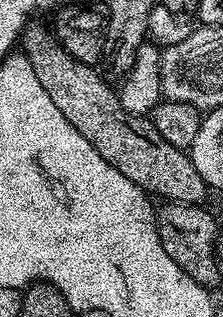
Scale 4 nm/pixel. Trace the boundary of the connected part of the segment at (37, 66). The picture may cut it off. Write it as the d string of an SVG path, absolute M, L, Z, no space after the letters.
M36 24L26 25L25 32L21 34L20 44L35 75L39 75L39 83L43 83L47 95L51 95L51 103L55 103L55 107L63 111L67 123L71 123L71 127L75 127L75 131L79 131L79 135L83 135L83 139L87 139L91 147L95 147L95 151L99 151L99 155L103 155L103 159L107 159L107 163L115 167L115 171L123 172L127 179L131 179L145 192L155 197L165 197L161 199L173 203L202 204L205 193L207 194L207 186L199 171L195 170L195 163L188 152L179 147L171 147L171 143L167 143L167 139L163 139L159 131L155 131L152 120L145 118L144 121L143 118L136 117L141 115L125 108L122 98L118 94L116 97L109 90L108 83L96 73L98 70L94 66L84 65L70 57L50 30L48 33L43 26Z

